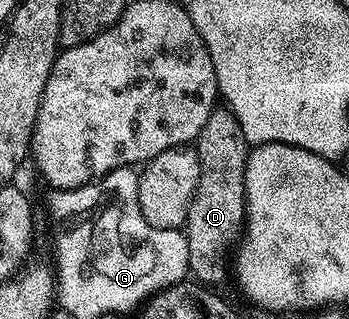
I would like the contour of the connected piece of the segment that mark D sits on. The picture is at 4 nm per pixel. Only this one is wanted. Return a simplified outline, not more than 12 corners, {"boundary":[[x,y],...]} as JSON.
{"boundary":[[215,109],[196,140],[190,275],[226,279],[246,222],[248,144]]}

